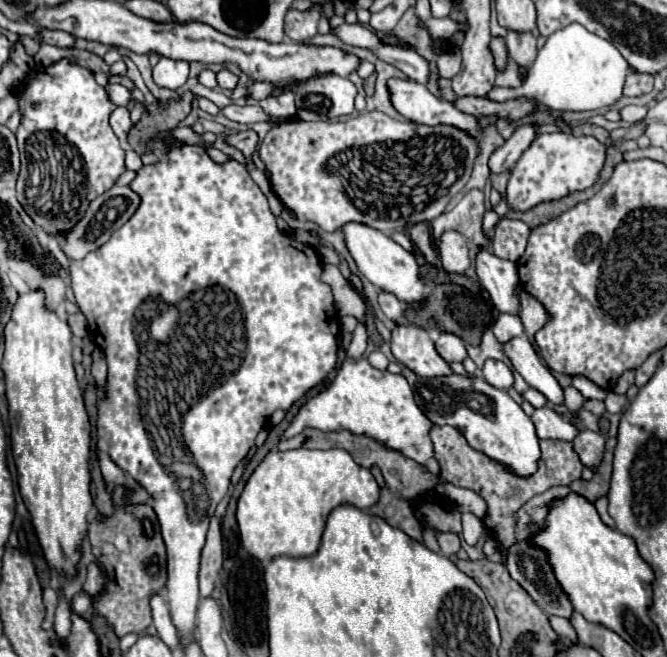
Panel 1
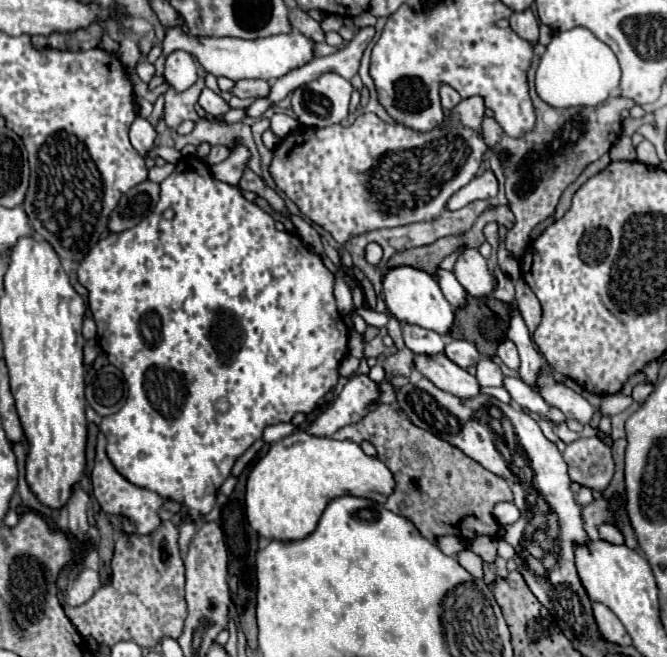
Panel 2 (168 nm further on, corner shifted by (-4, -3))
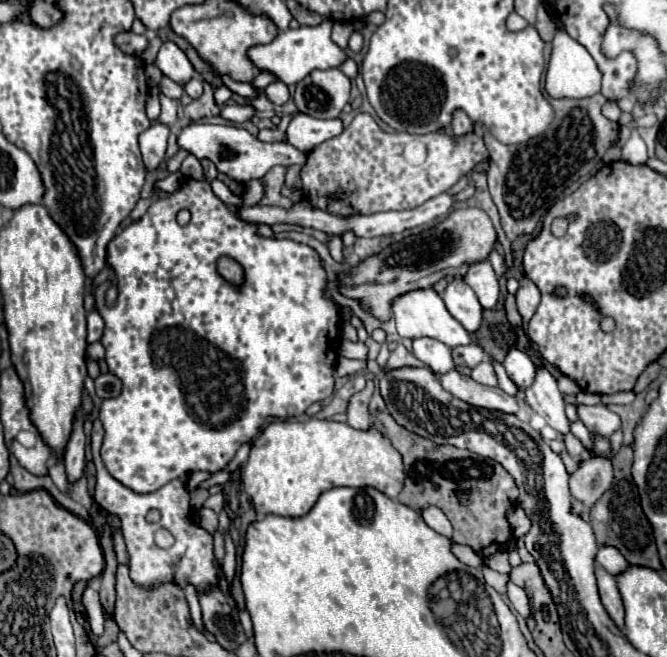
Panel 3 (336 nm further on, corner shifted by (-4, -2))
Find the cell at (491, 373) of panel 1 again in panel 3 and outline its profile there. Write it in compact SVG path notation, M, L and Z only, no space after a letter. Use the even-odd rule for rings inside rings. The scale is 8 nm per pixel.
M485 359L483 363L479 363L471 371L471 379L477 381L477 383L481 383L481 385L491 385L491 387L497 385L497 377L495 377L495 371L493 371L493 365L489 363L489 359Z

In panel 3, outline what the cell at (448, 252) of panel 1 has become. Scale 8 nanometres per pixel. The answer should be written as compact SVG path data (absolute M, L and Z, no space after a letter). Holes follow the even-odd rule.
M489 261L473 263L465 275L465 283L477 293L485 309L493 309L499 301L499 281Z

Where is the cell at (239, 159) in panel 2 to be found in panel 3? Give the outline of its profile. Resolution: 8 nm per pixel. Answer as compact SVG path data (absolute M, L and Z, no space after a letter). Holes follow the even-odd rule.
M189 123L177 133L179 149L195 155L199 161L209 159L219 173L235 181L246 183L252 179L263 179L273 165L305 165L305 151L297 151L289 143L263 143L249 131L235 125L211 125L211 123Z

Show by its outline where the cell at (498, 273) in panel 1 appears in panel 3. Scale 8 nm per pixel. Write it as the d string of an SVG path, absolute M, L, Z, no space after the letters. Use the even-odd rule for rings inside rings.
M545 367L537 369L537 377L533 385L525 389L525 395L527 395L527 405L535 413L545 417L545 421L553 429L557 429L561 435L569 433L569 419L565 415L567 403L563 399L563 393L557 389L557 381Z

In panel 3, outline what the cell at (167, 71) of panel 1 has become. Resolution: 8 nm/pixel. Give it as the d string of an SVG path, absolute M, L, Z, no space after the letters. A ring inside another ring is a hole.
M165 41L161 45L161 49L157 53L157 59L155 59L155 65L161 69L161 73L165 77L173 79L179 85L185 85L195 73L187 55L173 41Z

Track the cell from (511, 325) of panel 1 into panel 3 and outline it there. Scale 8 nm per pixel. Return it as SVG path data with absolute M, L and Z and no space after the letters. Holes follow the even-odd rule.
M519 349L509 351L503 365L505 365L505 371L507 371L509 379L517 385L517 389L531 387L531 383L535 379L535 365L533 365L533 361L529 359L527 353L523 353Z

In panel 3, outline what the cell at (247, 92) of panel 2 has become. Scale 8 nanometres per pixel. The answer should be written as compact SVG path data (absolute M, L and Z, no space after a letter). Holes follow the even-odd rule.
M281 81L271 83L265 91L267 91L269 99L271 99L275 105L283 105L283 103L287 103L287 101L289 101L289 89L287 89L287 85L285 85L285 83L281 83Z

